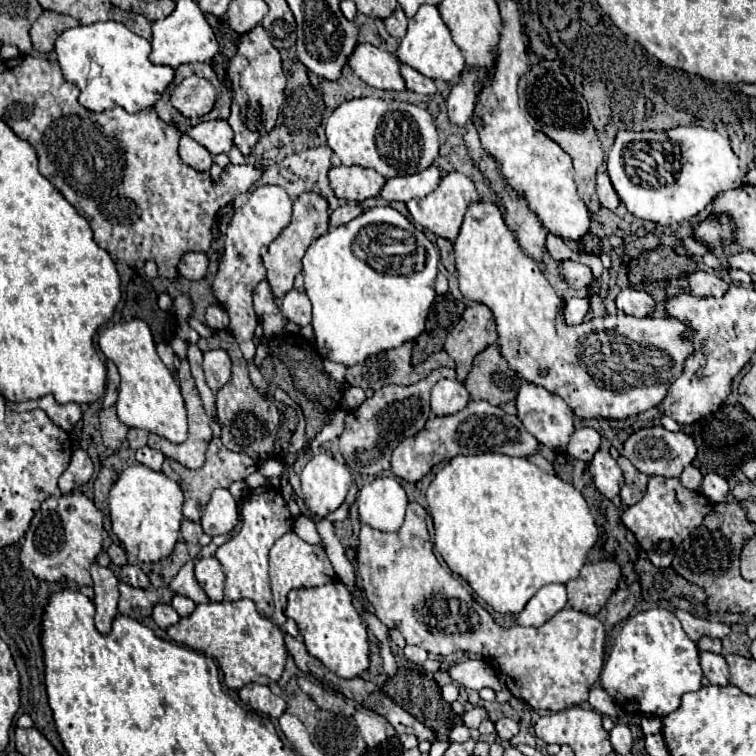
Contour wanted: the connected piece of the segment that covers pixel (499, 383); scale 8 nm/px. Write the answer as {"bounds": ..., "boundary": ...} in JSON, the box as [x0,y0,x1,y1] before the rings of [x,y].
{"bounds":[465,345,519,405],"boundary":[[[489,345],[475,357],[465,387],[473,401],[501,405],[517,397],[519,377],[507,367],[507,361],[499,355],[499,347]]]}

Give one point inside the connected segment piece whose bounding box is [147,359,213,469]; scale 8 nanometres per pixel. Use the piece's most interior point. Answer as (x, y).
(191, 453)

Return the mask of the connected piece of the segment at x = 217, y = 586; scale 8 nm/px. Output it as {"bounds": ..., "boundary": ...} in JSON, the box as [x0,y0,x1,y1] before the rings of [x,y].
{"bounds":[195,557,225,601],"boundary":[[[201,557],[195,563],[195,579],[205,589],[205,593],[209,595],[211,601],[225,599],[225,593],[223,593],[225,577],[221,571],[221,563],[215,557]]]}

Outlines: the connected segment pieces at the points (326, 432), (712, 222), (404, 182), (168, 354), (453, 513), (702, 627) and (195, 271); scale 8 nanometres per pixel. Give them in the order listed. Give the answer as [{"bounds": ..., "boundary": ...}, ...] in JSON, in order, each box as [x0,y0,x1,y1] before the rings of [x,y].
[{"bounds":[309,409,348,451],"boundary":[[[345,409],[335,410],[334,418],[325,424],[324,428],[317,434],[315,439],[311,441],[309,449],[316,451],[323,443],[339,437],[343,432],[345,415],[348,413]]]},{"bounds":[693,213,737,270],"boundary":[[[711,213],[703,221],[699,221],[693,229],[693,237],[707,247],[707,253],[702,261],[708,267],[716,270],[717,258],[713,249],[729,247],[737,243],[737,227],[731,215],[727,213]]]},{"bounds":[381,165,443,201],"boundary":[[[431,165],[427,171],[419,171],[415,175],[387,179],[385,187],[381,189],[381,197],[385,201],[409,201],[413,197],[425,197],[439,187],[441,179],[443,171],[437,165]]]},{"bounds":[157,343,175,371],"boundary":[[[159,343],[159,345],[157,345],[157,353],[159,353],[161,361],[169,367],[169,371],[173,371],[173,359],[175,359],[173,349],[171,349],[167,343]]]},{"bounds":[427,453,599,615],"boundary":[[[501,453],[457,455],[431,481],[427,503],[435,525],[433,543],[437,553],[453,573],[461,575],[471,589],[501,615],[519,615],[527,601],[547,583],[577,579],[589,549],[599,537],[595,517],[581,491],[523,457]]]},{"bounds":[675,609,729,641],"boundary":[[[677,609],[675,611],[677,619],[681,621],[685,633],[689,635],[691,641],[699,641],[701,637],[709,635],[709,637],[725,637],[729,635],[729,627],[725,623],[717,623],[717,621],[709,621],[709,619],[699,619],[699,617],[693,617],[691,613],[683,611],[683,609]]]},{"bounds":[177,251,207,281],"boundary":[[[187,251],[179,265],[177,265],[179,273],[185,277],[185,279],[191,279],[191,281],[199,281],[205,277],[205,271],[207,271],[207,257],[205,253],[197,253],[197,251]]]}]

